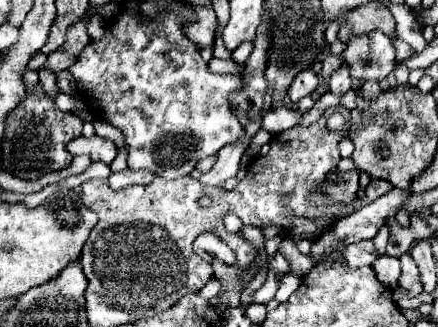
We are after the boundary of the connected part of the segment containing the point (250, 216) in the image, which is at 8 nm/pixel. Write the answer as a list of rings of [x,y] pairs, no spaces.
[[[328,108],[324,112],[324,116],[310,128],[302,128],[302,126],[294,126],[278,136],[272,138],[270,142],[270,152],[264,158],[254,158],[252,164],[248,166],[246,178],[238,182],[238,186],[232,190],[232,212],[238,214],[238,218],[248,226],[262,226],[262,224],[278,224],[280,228],[290,228],[290,222],[286,218],[284,206],[280,204],[284,196],[288,196],[288,190],[292,190],[290,194],[290,208],[294,210],[296,216],[306,216],[306,218],[332,218],[338,212],[346,210],[348,214],[352,210],[358,210],[362,204],[372,202],[376,198],[380,198],[382,194],[390,192],[392,186],[386,180],[372,180],[366,188],[366,200],[356,200],[352,204],[334,204],[330,208],[318,208],[316,204],[320,202],[320,196],[314,194],[314,184],[318,180],[322,180],[330,170],[334,170],[340,162],[340,150],[338,150],[338,142],[342,136],[346,136],[346,130],[336,130],[330,132],[326,128],[326,120],[332,114],[332,108]]]

